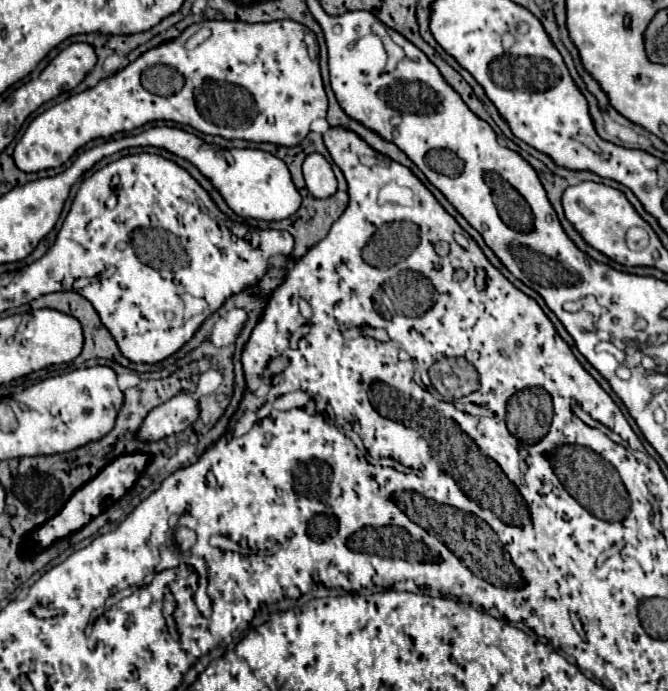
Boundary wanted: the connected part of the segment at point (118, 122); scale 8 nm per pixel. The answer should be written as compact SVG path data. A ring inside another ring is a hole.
M290 19L254 25L240 21L194 23L188 29L184 29L180 37L166 41L154 49L148 49L128 67L102 79L95 87L46 109L28 125L26 133L14 147L12 159L16 167L24 173L54 169L64 165L82 145L86 145L96 137L112 137L114 133L132 131L153 121L173 121L180 125L190 125L200 133L221 136L224 139L246 139L254 143L276 143L288 147L298 145L302 141L302 133L310 133L310 123L318 117L324 117L328 109L320 67L316 61L308 57L306 51L304 43L306 33L310 31L304 25ZM202 27L210 29L212 35L200 47L186 51L182 45L192 33L196 33ZM150 91L172 91L172 93L168 97L160 97Z

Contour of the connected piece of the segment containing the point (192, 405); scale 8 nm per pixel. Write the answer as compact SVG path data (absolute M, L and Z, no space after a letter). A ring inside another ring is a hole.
M180 393L170 401L162 403L160 407L154 407L146 415L142 427L136 433L136 439L144 443L160 441L164 437L184 431L188 425L196 421L196 417L198 417L198 401L192 399L190 393Z

